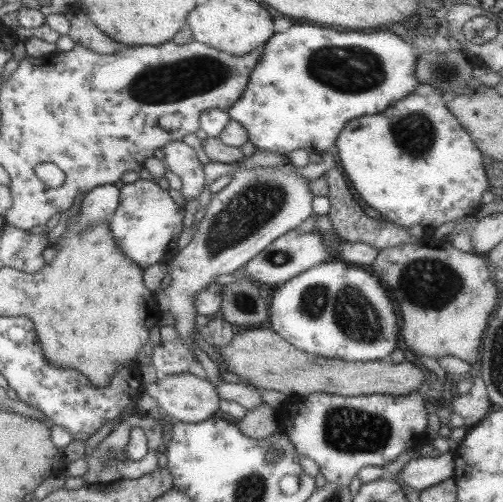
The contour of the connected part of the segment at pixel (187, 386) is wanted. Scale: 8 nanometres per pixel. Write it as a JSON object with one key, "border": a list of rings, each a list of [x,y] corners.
{"border":[[[192,373],[159,375],[156,401],[173,421],[203,422],[220,411],[217,387],[207,378]]]}

